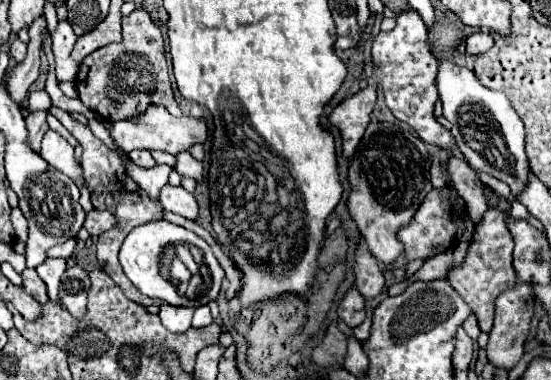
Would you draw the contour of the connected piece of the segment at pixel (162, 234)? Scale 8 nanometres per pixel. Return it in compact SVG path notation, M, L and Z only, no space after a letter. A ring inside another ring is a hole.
M150 221L150 223L144 223L144 225L138 225L134 227L128 237L124 239L122 243L122 249L120 249L120 263L122 263L122 269L126 273L128 279L132 279L132 283L148 297L156 297L156 299L162 299L164 303L168 305L178 305L178 307L200 307L200 305L208 305L210 301L214 301L220 293L220 285L222 285L222 279L224 279L224 269L220 267L218 259L214 257L210 245L198 237L196 233L180 227L180 225L174 225L170 221ZM180 243L190 243L190 245L196 245L198 249L202 249L204 253L204 261L210 269L210 275L212 275L212 285L210 289L200 297L200 299L186 299L182 295L178 295L176 287L172 287L172 283L168 279L162 277L160 273L160 255L164 251L164 247L170 247L170 245L180 245Z

